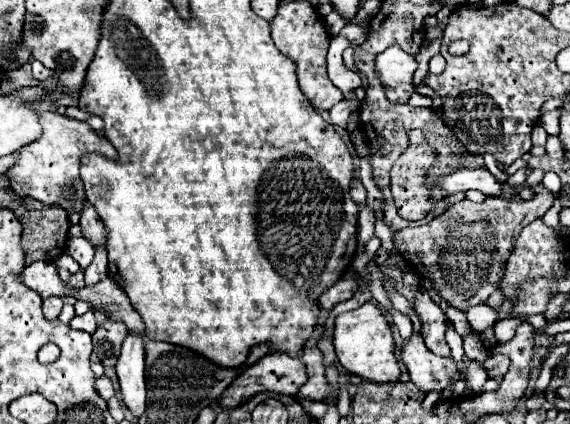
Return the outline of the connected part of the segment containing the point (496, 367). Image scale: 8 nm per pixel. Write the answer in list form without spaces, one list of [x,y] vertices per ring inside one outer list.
[[[492,355],[492,357],[488,357],[488,361],[482,363],[482,367],[488,373],[488,379],[496,379],[496,377],[506,375],[508,365],[510,365],[508,357],[504,357],[504,355]]]

